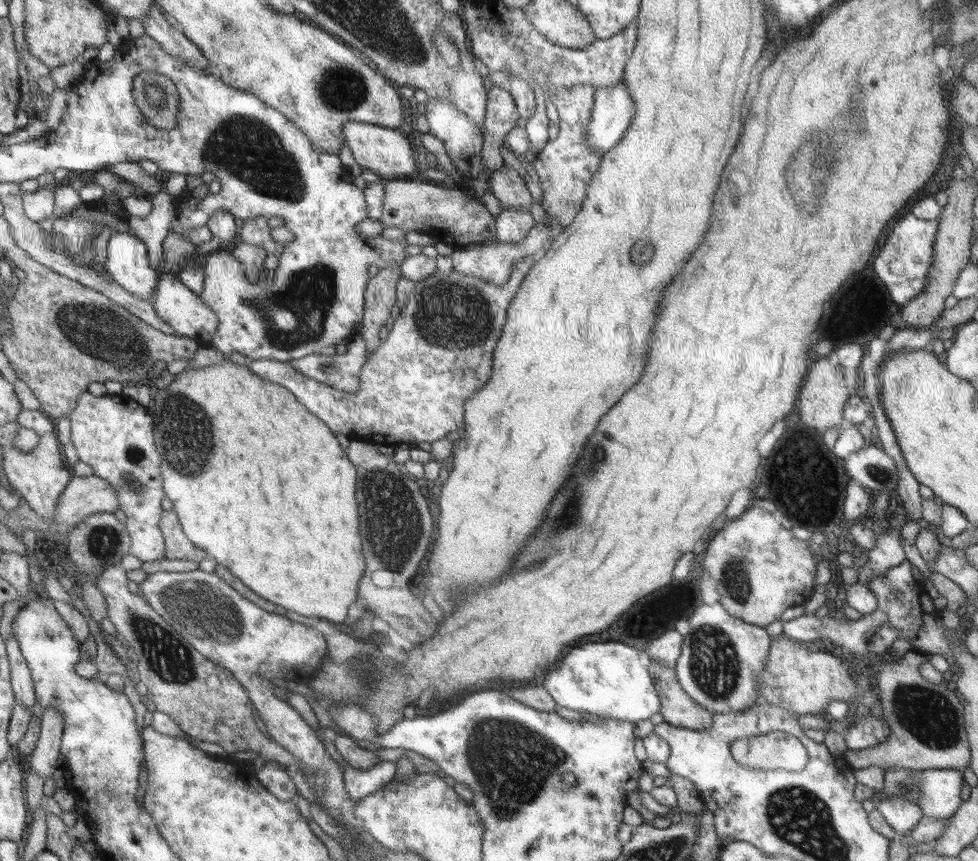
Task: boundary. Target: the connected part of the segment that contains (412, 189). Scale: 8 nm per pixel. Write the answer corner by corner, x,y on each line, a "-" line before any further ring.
418,179
384,180
383,214
378,221
383,228
392,226
406,233
422,231
454,247
498,242
492,212
488,211
481,198
464,194
452,183
442,188

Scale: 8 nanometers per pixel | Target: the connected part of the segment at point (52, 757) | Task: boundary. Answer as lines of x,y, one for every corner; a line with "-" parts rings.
48,705
43,710
41,729
36,746
28,763
30,772
35,772
44,778
52,776
58,768
57,760
61,756
61,738
64,725
62,725
62,713

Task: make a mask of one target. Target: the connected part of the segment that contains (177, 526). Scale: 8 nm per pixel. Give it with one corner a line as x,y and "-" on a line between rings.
173,510
164,511
160,518
160,529
164,529
164,558
200,563
208,557
204,549
196,547
188,538
179,516

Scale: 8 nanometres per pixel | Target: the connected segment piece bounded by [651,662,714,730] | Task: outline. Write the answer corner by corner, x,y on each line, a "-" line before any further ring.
653,662
651,673
662,700
661,714
668,724
696,730
708,730
712,726
714,714
688,696
679,683
675,669

